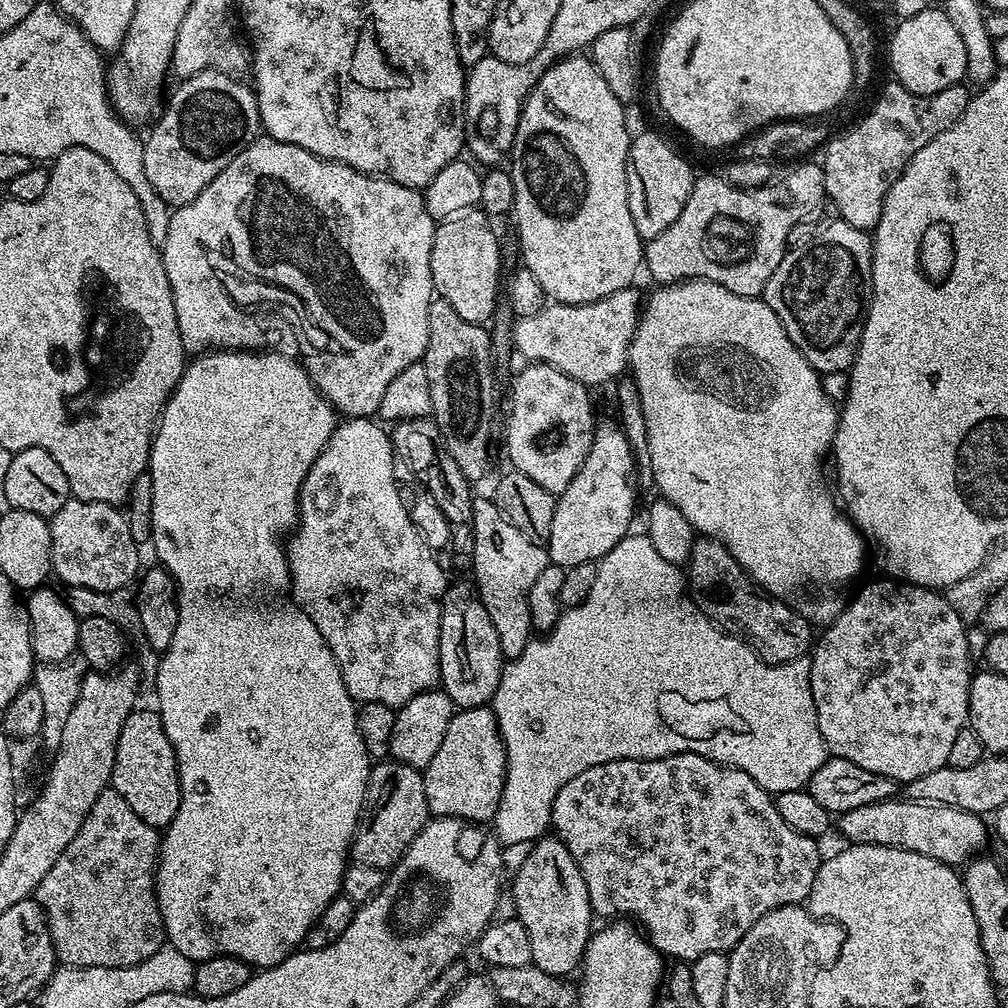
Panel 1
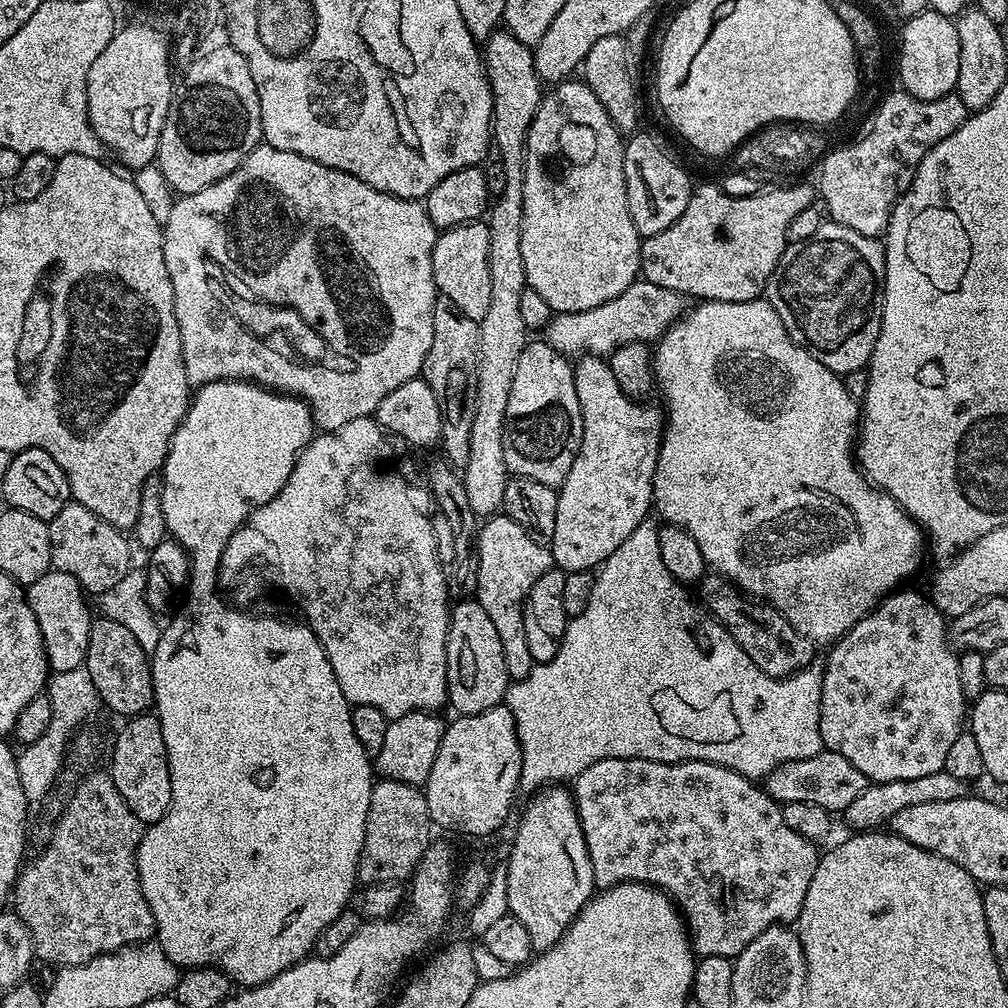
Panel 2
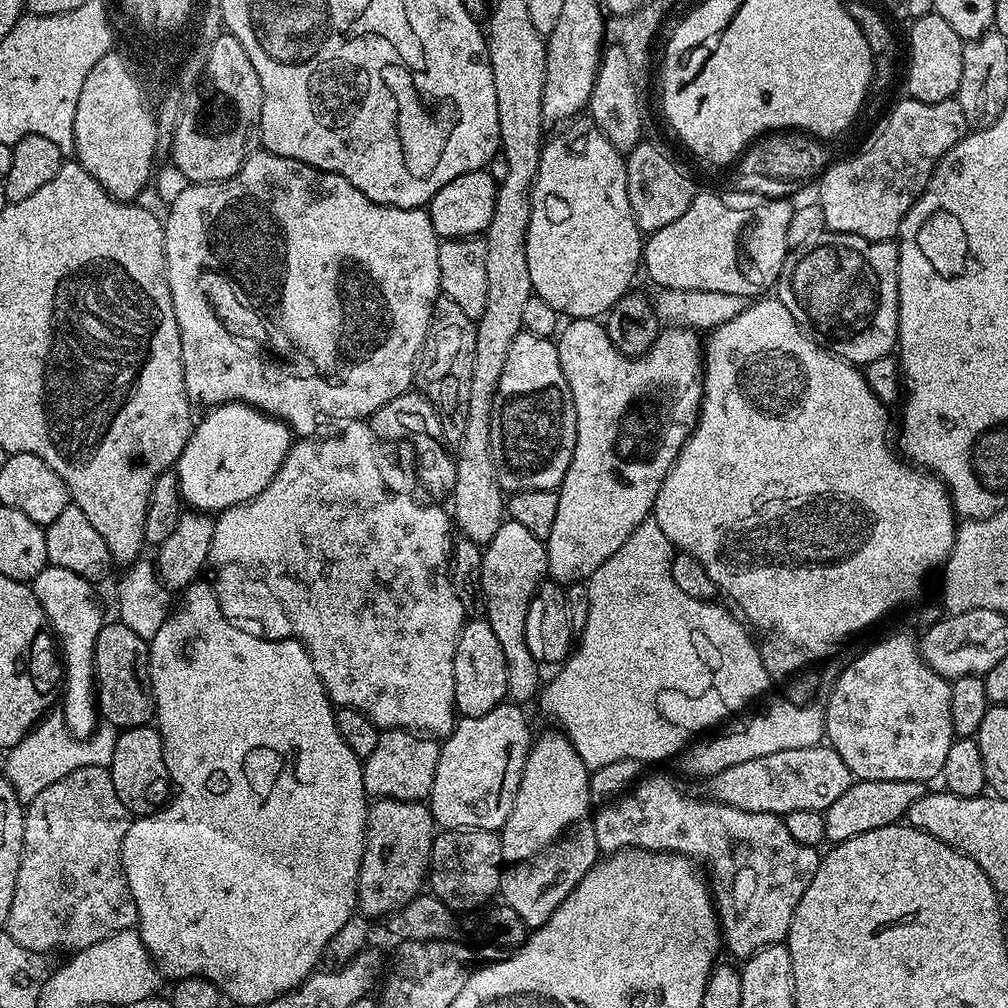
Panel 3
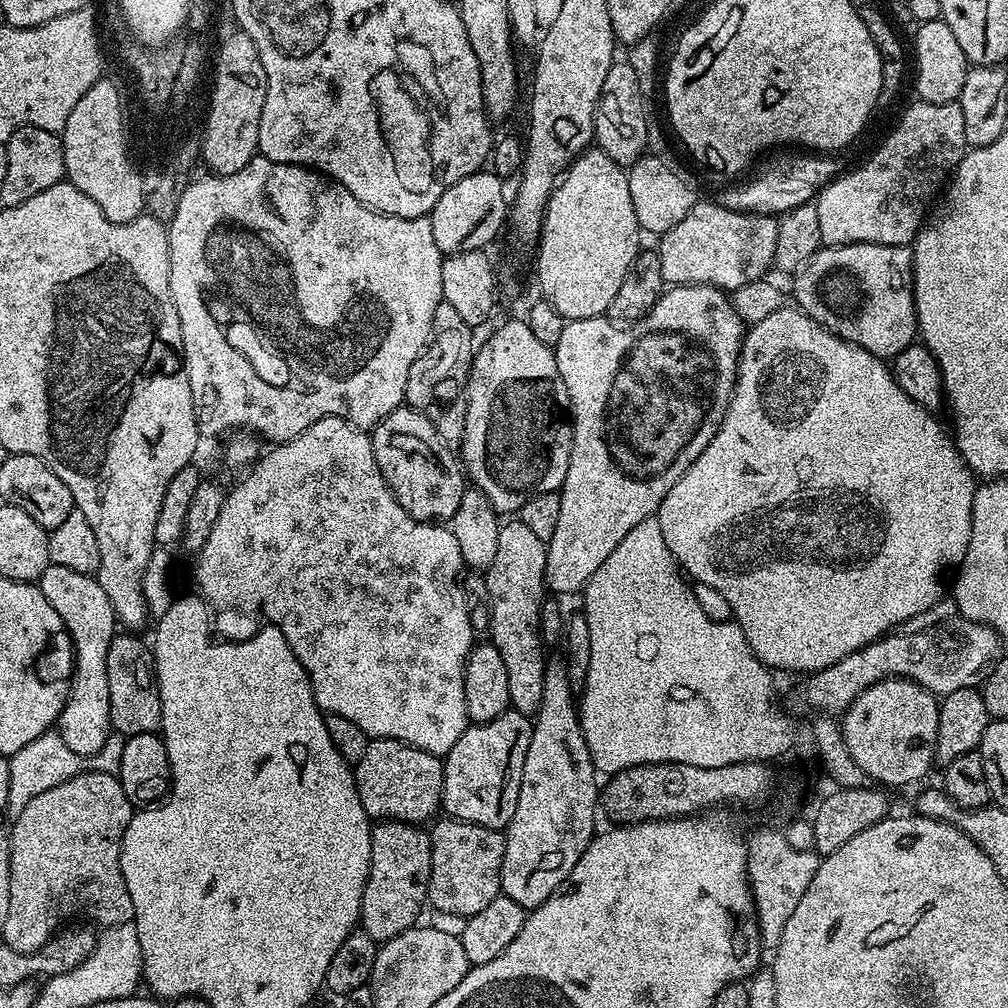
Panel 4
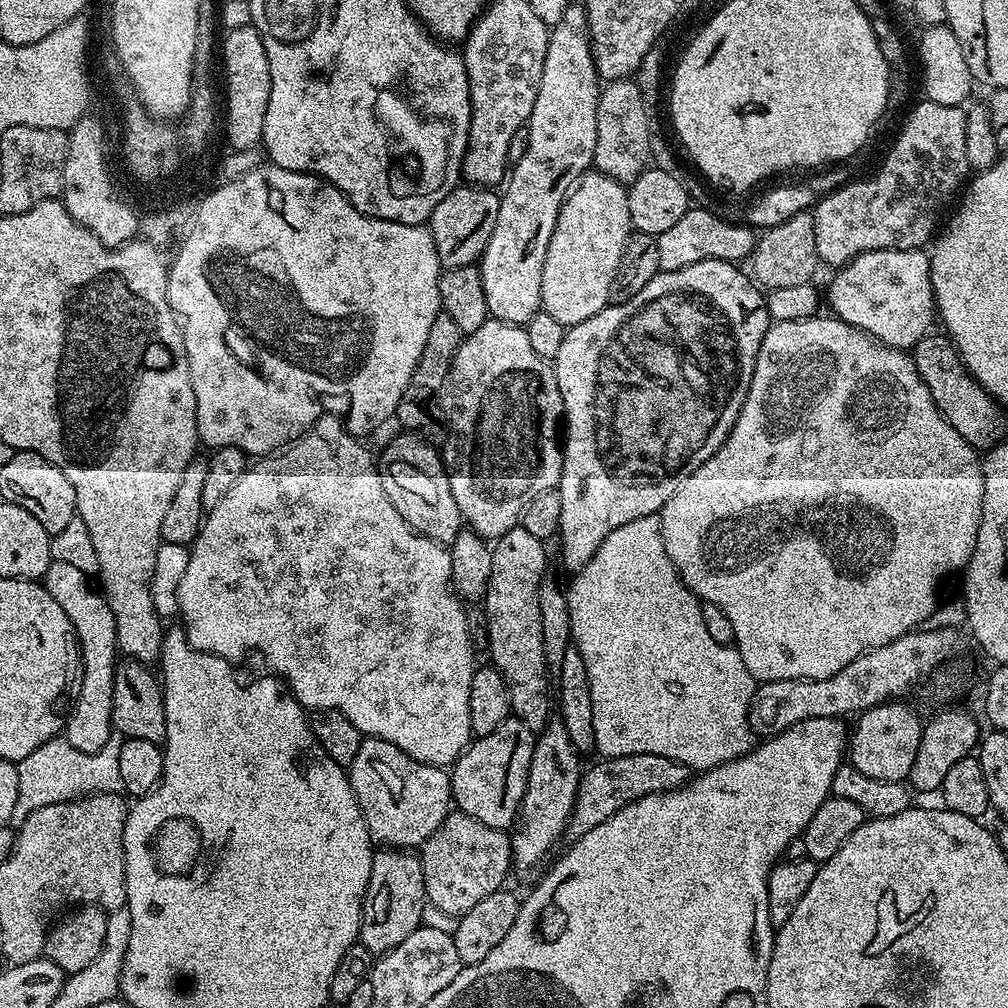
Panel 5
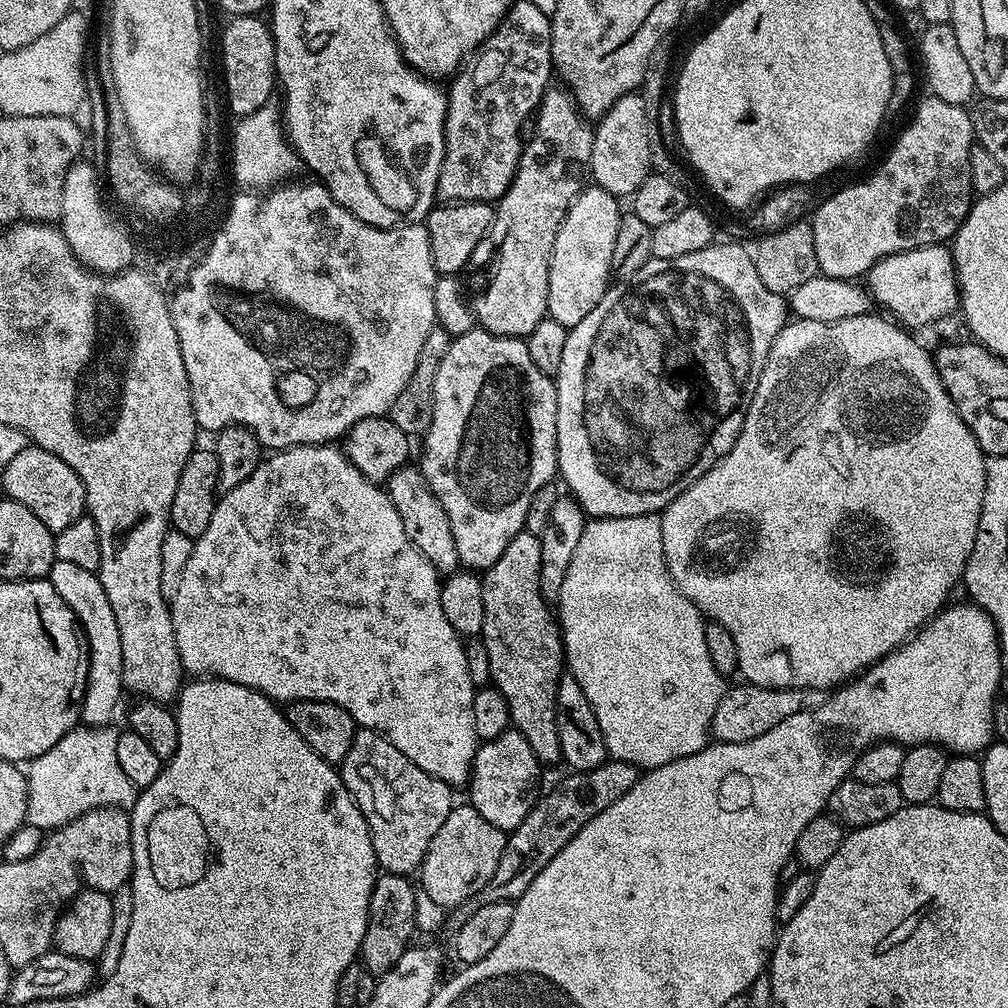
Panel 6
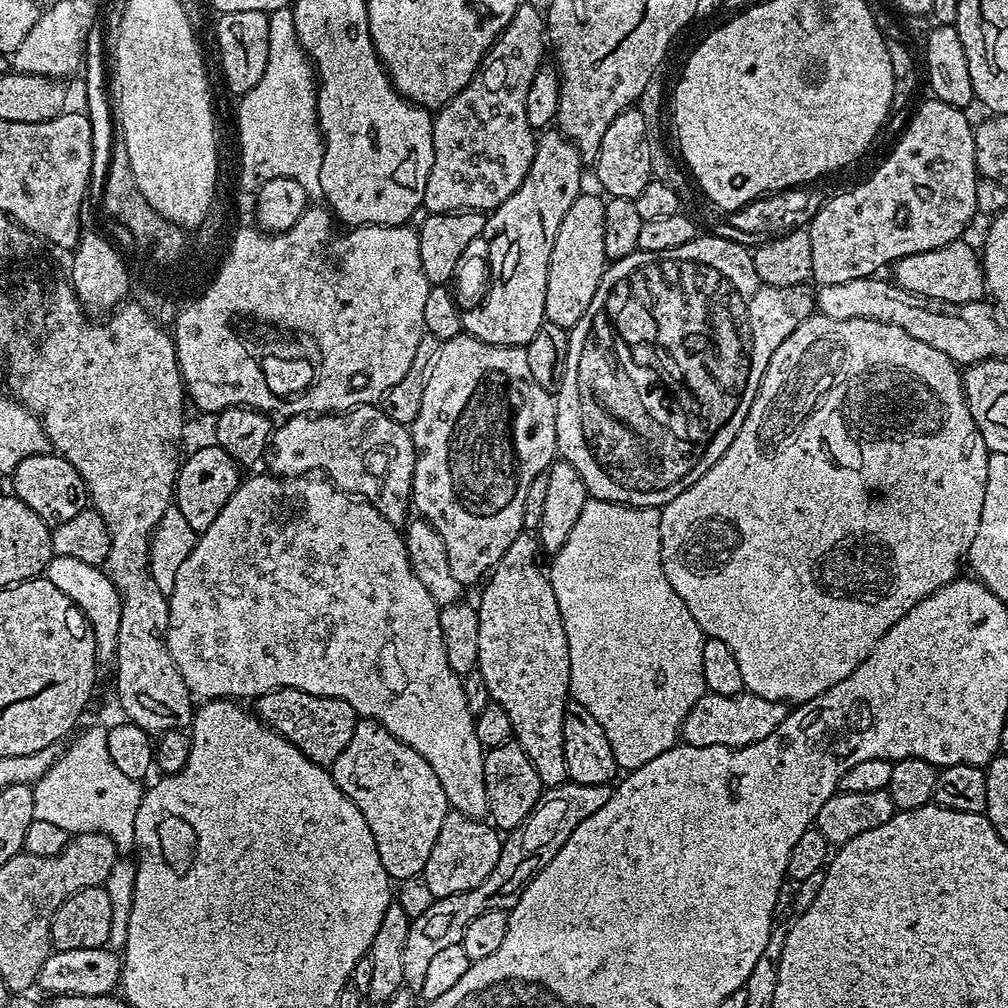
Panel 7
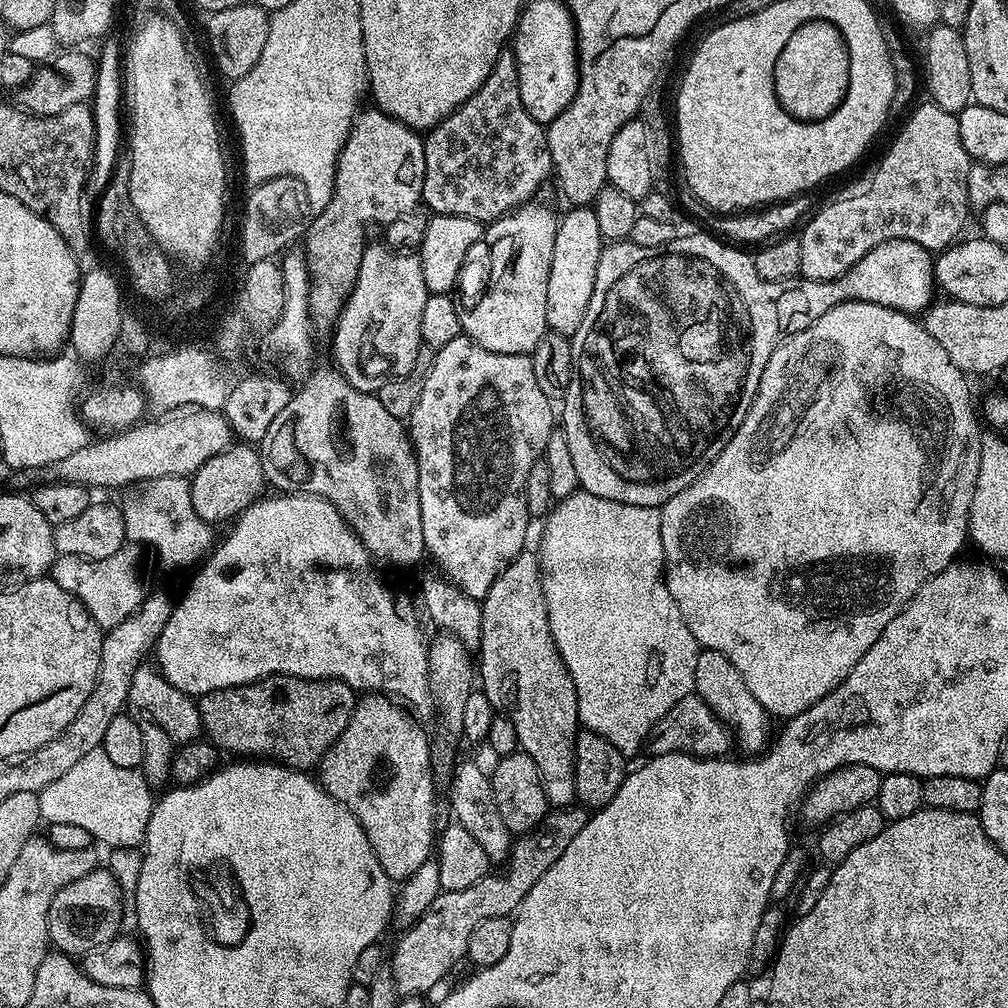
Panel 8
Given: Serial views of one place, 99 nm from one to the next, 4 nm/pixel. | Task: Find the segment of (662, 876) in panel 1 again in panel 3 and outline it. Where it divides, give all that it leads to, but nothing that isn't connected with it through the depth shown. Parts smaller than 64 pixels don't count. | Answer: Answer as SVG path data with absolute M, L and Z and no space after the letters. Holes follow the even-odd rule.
M623 760L591 773L592 821L597 849L611 854L622 848L644 848L648 852L683 854L693 862L708 860L707 875L723 947L739 958L747 958L771 944L784 944L788 939L790 918L794 918L794 909L818 870L821 853L797 842L790 830L786 830L783 819L772 812L747 812L711 798L699 800L696 796L684 796L683 790L660 771L664 770L646 770L639 760Z

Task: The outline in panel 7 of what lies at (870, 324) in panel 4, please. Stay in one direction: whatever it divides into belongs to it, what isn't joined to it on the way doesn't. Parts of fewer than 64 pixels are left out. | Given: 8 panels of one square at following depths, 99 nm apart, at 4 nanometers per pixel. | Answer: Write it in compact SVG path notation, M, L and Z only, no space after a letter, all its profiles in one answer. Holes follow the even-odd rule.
M961 238L942 246L938 250L926 250L922 254L910 254L897 260L894 265L894 283L907 292L916 292L926 298L942 302L969 304L975 300L983 301L986 296L984 265L981 257Z

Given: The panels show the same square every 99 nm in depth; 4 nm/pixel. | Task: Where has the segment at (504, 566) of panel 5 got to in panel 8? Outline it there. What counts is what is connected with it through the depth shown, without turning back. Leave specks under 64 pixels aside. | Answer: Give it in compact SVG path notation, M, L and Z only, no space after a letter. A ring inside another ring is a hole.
M525 550L515 556L506 570L494 578L494 586L484 595L480 609L482 664L478 680L484 683L483 694L493 709L514 722L519 751L534 758L549 805L556 810L575 805L576 738L582 728L578 718L578 694L550 632L540 582L539 555Z

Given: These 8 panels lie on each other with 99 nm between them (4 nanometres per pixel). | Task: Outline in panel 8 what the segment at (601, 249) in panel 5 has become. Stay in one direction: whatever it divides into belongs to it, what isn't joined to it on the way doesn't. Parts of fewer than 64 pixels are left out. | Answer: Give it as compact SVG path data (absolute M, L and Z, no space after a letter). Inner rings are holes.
M576 206L557 223L554 258L550 262L550 278L546 282L546 322L551 331L571 338L586 318L590 294L594 294L594 278L602 247L598 218L588 206Z

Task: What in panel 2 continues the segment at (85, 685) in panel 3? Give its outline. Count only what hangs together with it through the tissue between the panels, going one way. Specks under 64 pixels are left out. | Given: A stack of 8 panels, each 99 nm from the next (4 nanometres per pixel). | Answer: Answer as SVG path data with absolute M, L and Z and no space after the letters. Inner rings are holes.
M50 570L38 578L38 582L27 585L26 595L34 618L38 618L38 630L42 630L42 642L48 655L48 667L52 672L74 670L88 658L90 626L94 612L88 609L86 593L80 583L70 574Z

